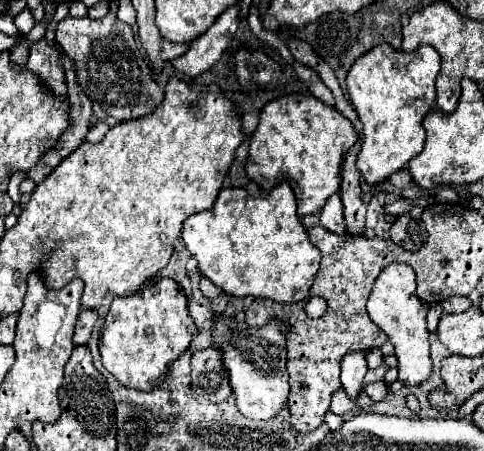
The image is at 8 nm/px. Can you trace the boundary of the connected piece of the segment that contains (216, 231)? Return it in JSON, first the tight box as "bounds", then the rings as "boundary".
{"bounds":[183,182,321,304],"boundary":[[[287,182],[255,196],[245,188],[223,188],[211,210],[183,222],[183,242],[199,262],[199,272],[225,294],[269,298],[279,304],[301,302],[311,290],[321,254],[309,242],[295,210],[295,194]]]}

